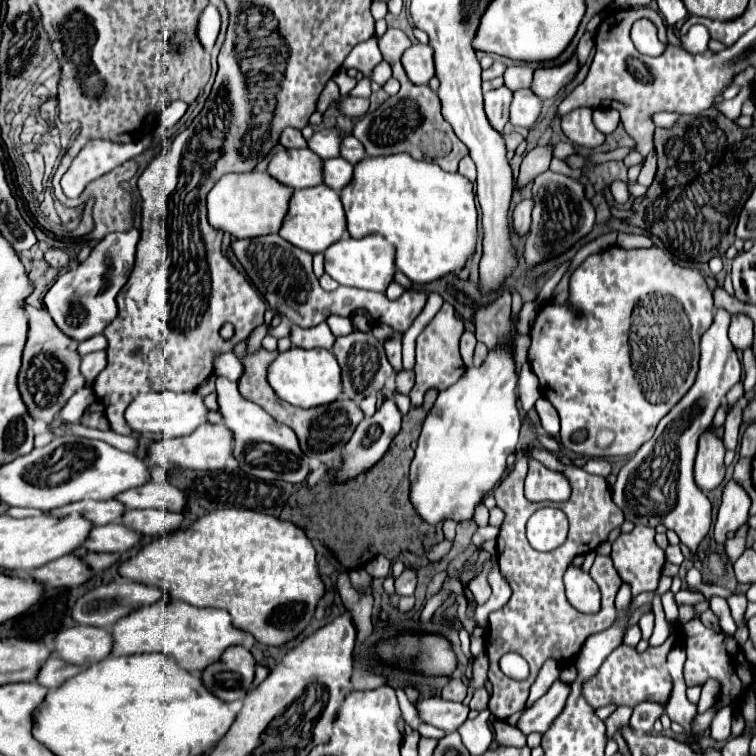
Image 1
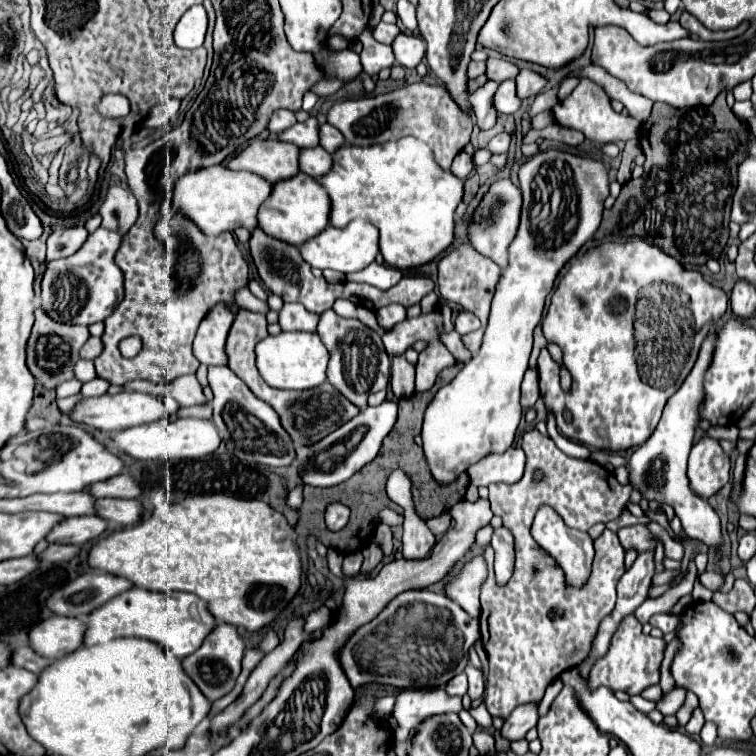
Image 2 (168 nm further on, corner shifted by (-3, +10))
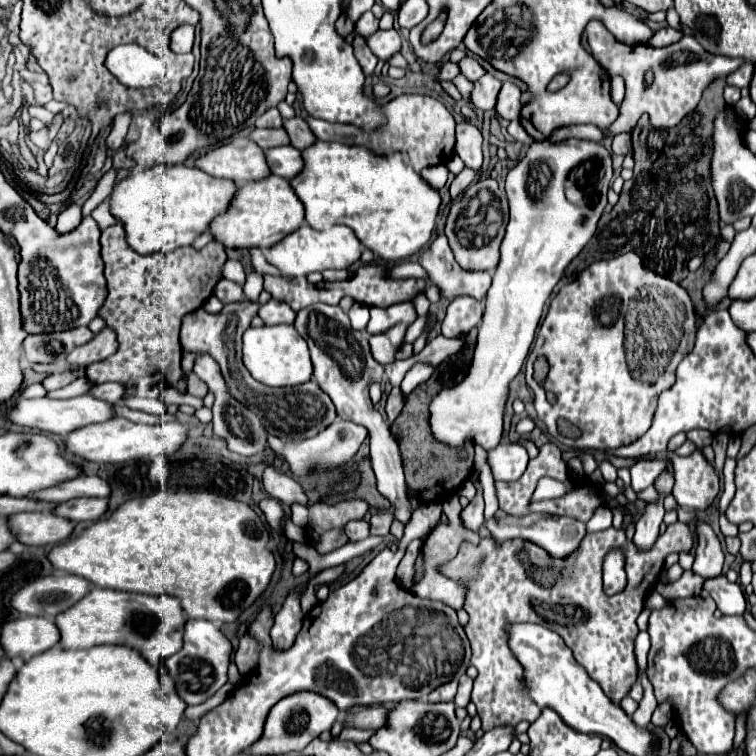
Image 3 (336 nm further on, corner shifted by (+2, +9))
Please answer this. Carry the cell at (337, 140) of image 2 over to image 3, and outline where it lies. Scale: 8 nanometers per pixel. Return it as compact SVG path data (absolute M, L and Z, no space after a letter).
M294 117L290 121L284 121L284 129L290 133L290 139L292 139L292 147L296 149L308 149L310 145L314 145L318 139L316 135L312 133L312 129L308 127L308 123L300 117Z

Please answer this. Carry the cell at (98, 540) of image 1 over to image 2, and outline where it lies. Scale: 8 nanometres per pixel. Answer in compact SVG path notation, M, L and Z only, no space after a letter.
M73 516L73 518L63 518L55 528L51 528L45 540L49 544L79 546L95 540L105 528L107 522L101 520L99 516Z

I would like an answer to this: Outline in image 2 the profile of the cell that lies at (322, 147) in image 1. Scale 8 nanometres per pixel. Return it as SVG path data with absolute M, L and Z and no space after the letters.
M311 116L307 122L295 124L293 128L279 132L277 138L283 140L283 142L297 144L299 148L313 148L313 146L319 146L319 130L317 128L319 128L317 118Z

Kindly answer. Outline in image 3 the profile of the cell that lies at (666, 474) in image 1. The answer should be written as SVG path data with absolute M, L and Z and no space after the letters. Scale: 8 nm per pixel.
M694 519L696 521L696 561L692 565L692 571L702 575L704 579L710 579L710 577L718 577L720 571L722 571L722 565L724 565L724 551L722 551L722 545L714 533L714 529L700 521L700 519Z

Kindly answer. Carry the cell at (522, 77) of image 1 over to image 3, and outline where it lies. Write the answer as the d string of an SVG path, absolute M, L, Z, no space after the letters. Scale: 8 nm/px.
M472 57L462 59L458 65L460 65L462 75L464 75L464 77L468 77L470 81L478 81L482 75L486 75L486 69L484 69L476 59L472 59Z

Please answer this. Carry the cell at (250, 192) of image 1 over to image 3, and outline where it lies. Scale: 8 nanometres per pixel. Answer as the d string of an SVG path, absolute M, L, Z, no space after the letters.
M154 165L114 185L110 211L124 225L130 247L142 255L152 255L192 245L218 215L226 213L236 191L234 181L210 177L196 165Z

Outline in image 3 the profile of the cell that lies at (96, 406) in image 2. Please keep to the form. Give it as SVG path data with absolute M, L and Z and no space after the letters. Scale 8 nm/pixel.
M82 395L82 397L72 397L72 399L50 399L50 397L42 397L42 399L18 399L16 407L8 413L12 423L18 425L26 425L26 427L38 427L42 431L50 431L50 433L58 433L58 435L68 435L76 429L94 425L94 423L104 423L110 419L116 419L116 405L92 395Z

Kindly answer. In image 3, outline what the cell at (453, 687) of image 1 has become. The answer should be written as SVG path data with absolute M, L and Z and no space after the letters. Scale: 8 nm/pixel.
M448 681L444 685L440 685L438 689L434 689L430 695L428 695L428 701L430 703L438 703L438 701L452 701L454 695L456 695L456 689L458 689L458 681Z

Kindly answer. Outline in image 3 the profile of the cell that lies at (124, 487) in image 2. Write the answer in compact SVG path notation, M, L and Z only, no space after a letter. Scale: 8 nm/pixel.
M82 475L76 477L76 481L68 481L50 489L44 489L42 493L30 495L30 497L50 497L50 501L68 501L74 497L110 497L112 489L102 477L90 477Z

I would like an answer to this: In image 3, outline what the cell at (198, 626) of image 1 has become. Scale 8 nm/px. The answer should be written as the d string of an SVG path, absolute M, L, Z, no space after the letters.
M92 587L92 591L82 601L60 613L54 621L62 633L60 645L64 649L86 649L104 643L128 645L138 649L144 659L154 665L154 661L166 661L184 645L184 609L178 597L170 595L156 597Z

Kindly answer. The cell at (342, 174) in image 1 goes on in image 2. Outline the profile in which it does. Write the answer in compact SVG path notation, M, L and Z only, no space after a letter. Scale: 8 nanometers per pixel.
M301 148L299 150L299 172L319 178L331 170L331 154L323 148Z

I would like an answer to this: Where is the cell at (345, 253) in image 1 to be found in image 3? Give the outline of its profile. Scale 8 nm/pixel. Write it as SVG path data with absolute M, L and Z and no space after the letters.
M302 225L298 231L284 237L278 245L270 247L266 253L268 263L278 267L282 273L292 277L302 277L312 271L326 271L326 269L348 269L362 255L362 243L354 235L352 229L346 225L334 225L326 231L316 231L310 225Z

